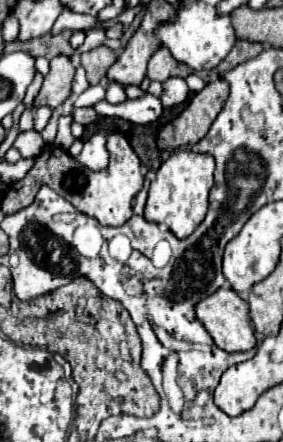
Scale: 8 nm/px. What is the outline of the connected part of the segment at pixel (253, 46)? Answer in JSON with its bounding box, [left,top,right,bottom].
[216,41,262,73]

